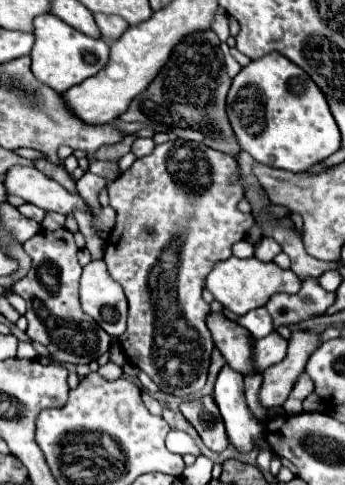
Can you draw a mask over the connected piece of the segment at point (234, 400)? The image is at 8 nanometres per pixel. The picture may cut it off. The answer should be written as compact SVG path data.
M225 365L215 383L215 401L225 421L229 443L239 453L249 453L263 433L261 423L253 417L243 395L243 375Z

